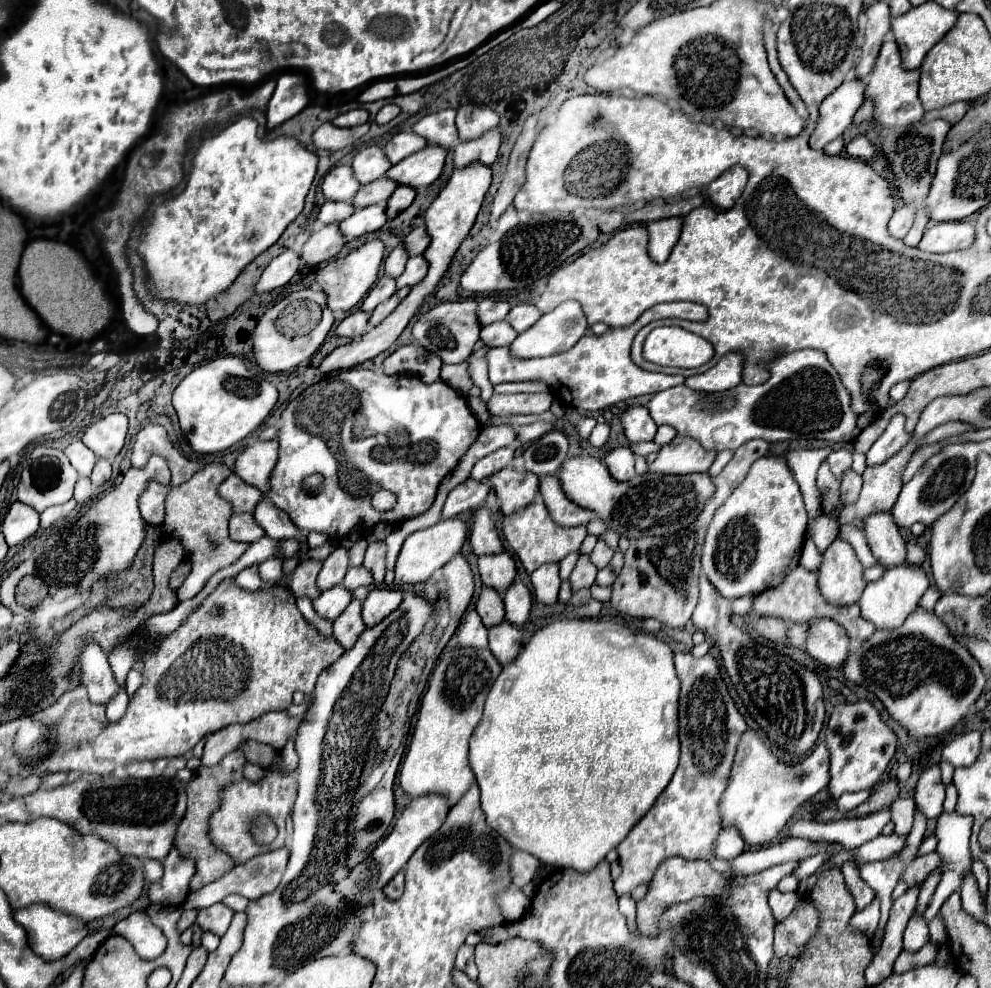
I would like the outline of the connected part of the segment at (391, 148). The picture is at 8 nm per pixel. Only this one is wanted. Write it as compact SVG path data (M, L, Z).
M398 132L384 148L386 158L392 164L398 164L400 160L404 160L410 154L416 154L418 150L422 150L426 146L426 140L422 140L422 136L412 134L412 132Z

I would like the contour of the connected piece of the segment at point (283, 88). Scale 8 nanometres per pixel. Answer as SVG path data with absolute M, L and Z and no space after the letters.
M280 74L276 80L276 90L268 104L268 130L274 130L282 122L294 118L308 106L308 86L300 74Z

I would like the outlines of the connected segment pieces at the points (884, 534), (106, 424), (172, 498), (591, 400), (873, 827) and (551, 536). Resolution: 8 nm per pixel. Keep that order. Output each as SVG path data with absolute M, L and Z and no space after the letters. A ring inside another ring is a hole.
M878 512L864 520L868 546L884 568L906 564L906 540L890 512Z
M110 414L92 424L82 436L82 442L96 456L114 460L124 446L126 432L128 432L128 418L124 414Z
M208 464L206 468L196 472L186 484L172 488L166 498L166 518L162 524L162 536L178 538L184 544L184 552L192 562L192 572L176 590L179 601L194 598L204 588L204 584L212 574L234 564L248 550L248 544L234 542L228 536L228 520L232 514L232 506L218 496L218 486L226 480L226 474L230 474L228 466ZM212 538L216 542L214 548L210 546Z
M668 302L668 304L656 304L650 310L646 310L632 326L628 328L610 328L602 336L586 334L572 350L548 358L532 358L532 360L514 360L510 356L508 348L490 348L486 354L488 360L488 378L492 384L500 382L544 382L554 396L566 406L582 408L588 412L596 412L602 408L610 408L622 400L642 396L642 394L654 394L658 390L666 390L672 386L678 386L685 382L681 375L668 375L658 372L646 372L638 368L630 360L630 346L634 336L642 326L646 326L652 320L658 318L684 318L692 322L704 322L708 318L706 306L694 304L694 302Z
M882 808L868 816L858 818L840 818L834 822L806 822L806 820L794 820L788 826L790 836L806 838L812 842L824 842L824 844L840 844L842 848L850 850L856 848L872 838L876 838L882 828L892 820L890 808Z
M540 496L528 508L504 518L504 536L506 536L508 544L514 548L514 552L518 554L518 558L522 560L528 574L532 574L538 566L542 566L546 562L560 562L570 552L578 552L586 534L588 532L584 526L564 528L564 526L554 524Z

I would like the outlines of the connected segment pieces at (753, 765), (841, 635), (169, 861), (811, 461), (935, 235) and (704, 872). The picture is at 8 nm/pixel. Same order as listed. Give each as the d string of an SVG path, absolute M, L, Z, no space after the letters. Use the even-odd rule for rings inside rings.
M748 728L742 734L736 750L728 788L720 798L722 828L734 826L750 848L772 842L778 832L790 822L794 812L830 782L828 770L830 752L824 744L818 744L802 762L784 764L764 744L764 740L760 740L760 734Z
M812 620L806 650L812 658L820 660L822 664L840 668L850 654L850 638L834 620Z
M176 848L164 860L164 876L148 888L150 902L164 906L180 906L188 894L188 882L194 874L194 862L188 862Z
M830 448L824 450L786 450L782 456L796 476L796 482L800 484L800 490L804 494L806 510L810 514L810 520L820 516L820 498L818 498L818 488L816 488L816 472L830 454Z
M936 222L932 224L918 248L924 252L962 250L974 242L974 226L970 222Z
M668 858L664 860L648 888L648 894L638 902L638 930L644 936L658 936L660 932L660 920L666 908L672 904L688 902L698 896L712 896L722 898L726 892L726 876L712 870L712 866L706 860L684 860L684 858Z

